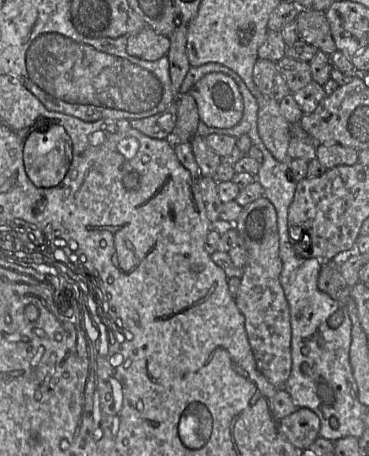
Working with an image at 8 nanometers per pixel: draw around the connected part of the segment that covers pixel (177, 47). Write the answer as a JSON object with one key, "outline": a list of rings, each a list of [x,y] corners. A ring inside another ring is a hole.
{"outline":[[[187,25],[177,27],[168,38],[170,46],[166,56],[168,57],[169,74],[175,101],[179,96],[181,84],[191,66],[186,54]]]}

